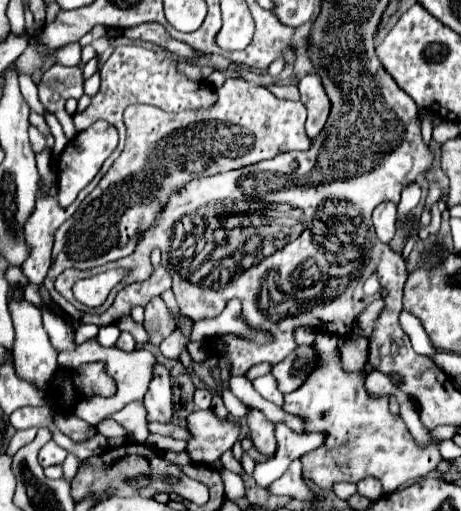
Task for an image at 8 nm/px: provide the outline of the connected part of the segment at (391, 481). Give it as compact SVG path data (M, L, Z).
M319 332L313 344L327 360L307 378L303 388L285 394L283 404L287 412L301 414L307 420L307 432L327 434L321 448L301 456L303 476L323 490L331 490L335 482L359 482L365 476L375 476L381 480L384 494L390 494L401 484L435 470L443 460L439 448L435 444L419 448L405 422L389 412L387 398L371 398L365 392L365 374L341 370L337 336Z

